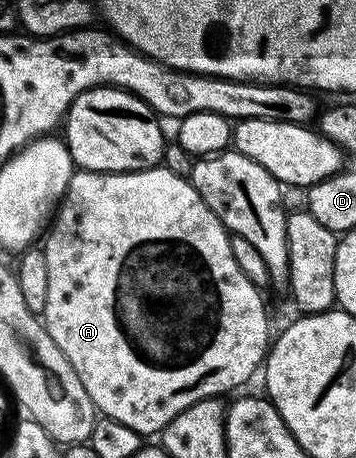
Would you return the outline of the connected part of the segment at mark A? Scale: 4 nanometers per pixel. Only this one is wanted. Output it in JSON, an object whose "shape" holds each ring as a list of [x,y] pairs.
{"shape":[[[167,167],[143,169],[142,171],[134,171],[133,173],[85,173],[83,171],[76,171],[73,172],[68,189],[65,191],[58,208],[55,210],[54,219],[55,217],[56,222],[53,223],[52,230],[49,231],[44,245],[42,244],[42,252],[44,254],[44,295],[42,298],[44,313],[42,312],[42,320],[44,322],[44,329],[50,335],[50,339],[54,339],[54,343],[58,343],[58,351],[62,351],[62,355],[66,355],[66,359],[70,363],[70,367],[74,367],[78,379],[82,379],[82,387],[86,387],[92,404],[96,406],[103,416],[110,419],[118,419],[118,423],[126,423],[126,427],[130,427],[142,435],[148,435],[148,433],[159,434],[164,426],[171,423],[186,407],[190,407],[193,401],[225,395],[224,393],[230,392],[231,389],[236,389],[239,385],[246,384],[251,379],[252,372],[256,368],[257,372],[265,364],[266,354],[270,348],[270,336],[268,337],[268,313],[264,310],[264,297],[256,290],[255,283],[244,274],[244,269],[240,266],[240,261],[236,258],[235,251],[232,250],[233,238],[230,236],[228,230],[224,228],[224,225],[218,219],[218,215],[214,215],[214,211],[202,199],[202,195],[198,195],[198,191],[192,186],[191,180],[187,176],[170,171]]]}

